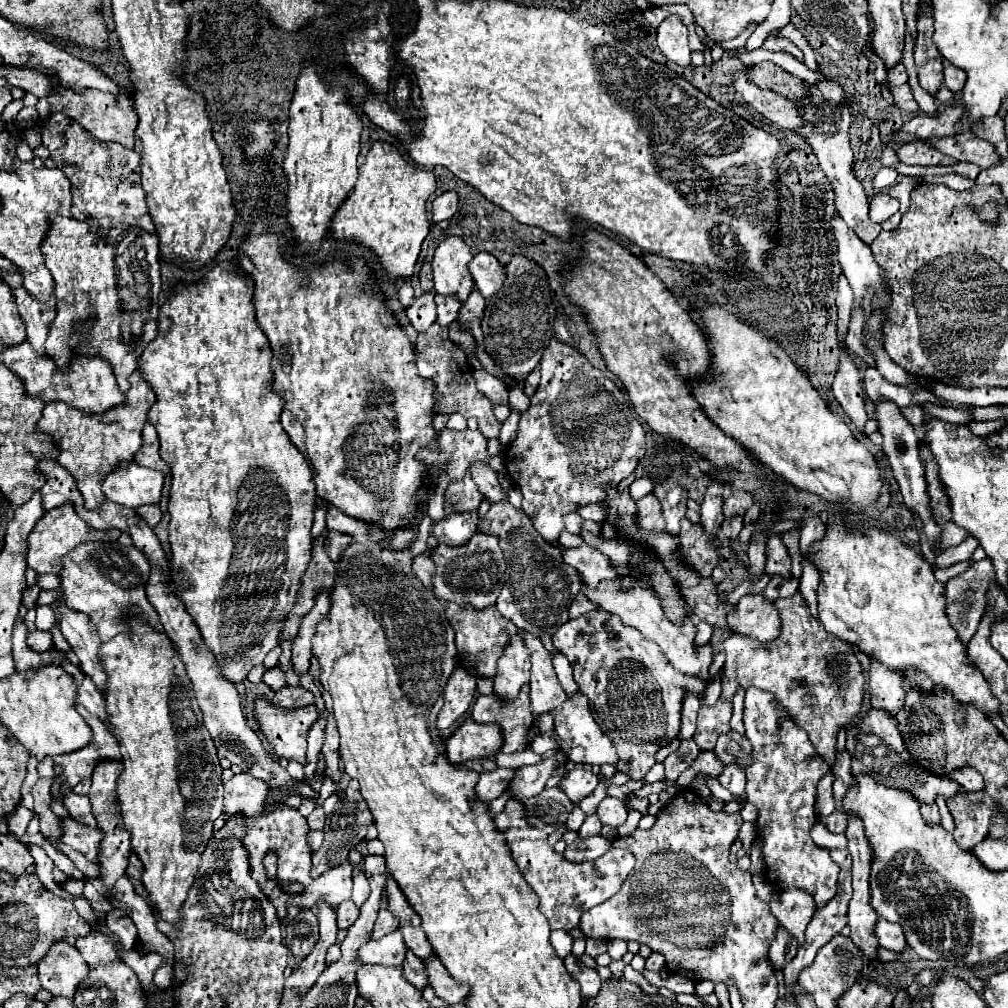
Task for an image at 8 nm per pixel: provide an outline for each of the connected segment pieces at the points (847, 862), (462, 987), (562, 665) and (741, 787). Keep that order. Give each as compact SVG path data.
M843 849L843 851L831 851L831 859L841 867L841 869L851 869L851 855L849 855L849 851L847 849Z
M437 957L431 961L425 961L425 967L429 971L429 985L435 989L437 997L447 1001L449 1005L465 1003L465 999L469 995L469 987L465 983L455 981Z
M559 653L559 655L553 655L553 667L555 667L557 679L559 679L561 687L565 689L567 697L575 695L575 693L579 691L579 687L577 687L575 679L573 679L573 667L571 667L571 663L567 661L567 657L561 655L561 653Z
M727 765L719 777L719 783L739 801L745 801L745 771L741 771L737 765Z

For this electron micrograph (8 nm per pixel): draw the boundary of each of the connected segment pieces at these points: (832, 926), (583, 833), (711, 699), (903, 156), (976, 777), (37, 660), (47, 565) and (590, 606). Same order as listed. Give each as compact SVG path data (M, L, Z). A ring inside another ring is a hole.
M841 871L837 881L837 895L821 909L815 911L813 921L809 923L805 931L805 943L799 947L799 953L791 963L785 965L785 987L791 991L791 987L797 981L797 975L811 965L815 959L819 947L823 947L831 937L835 937L845 925L847 925L847 905L851 899L851 873Z
M593 813L593 815L587 815L587 819L585 819L585 823L581 825L581 829L579 829L579 837L581 839L587 839L587 837L593 837L593 835L599 835L599 831L601 831L601 821L599 821L599 817Z
M722 669L714 677L712 683L708 684L704 690L704 705L714 706L721 694Z
M905 143L903 147L897 149L897 159L905 165L921 165L921 167L953 165L955 163L951 157L947 157L923 143Z
M961 767L959 771L951 771L949 777L955 779L959 783L959 787L963 787L963 791L967 791L967 793L983 789L983 777L979 775L979 771L975 771L971 767Z
M17 619L15 629L13 629L13 659L15 659L17 671L21 671L21 673L35 669L43 663L61 665L61 659L67 657L65 653L61 653L57 649L51 649L45 653L35 653L25 645L25 637L27 637L27 625L23 623L23 619Z
M67 501L51 511L47 511L41 521L35 525L33 533L29 535L29 551L27 551L27 565L33 567L39 575L41 573L59 573L63 569L63 555L75 549L77 543L91 541L91 539L103 539L111 537L111 531L97 531L91 525L87 525L73 509L73 503Z
M579 593L579 595L573 599L571 607L569 607L569 617L571 617L571 619L575 619L575 617L579 617L579 615L583 615L583 613L593 611L593 609L597 609L597 603L589 601L583 593Z

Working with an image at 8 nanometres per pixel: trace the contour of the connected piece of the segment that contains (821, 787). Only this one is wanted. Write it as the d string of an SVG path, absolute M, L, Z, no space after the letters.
M827 773L819 785L817 785L817 815L819 817L827 817L835 811L835 799L833 799L833 791L831 791L831 785L833 785L833 775Z

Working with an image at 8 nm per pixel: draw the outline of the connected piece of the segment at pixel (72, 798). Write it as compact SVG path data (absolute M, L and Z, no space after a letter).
M63 785L63 787L59 789L59 793L61 793L61 797L63 797L63 805L67 807L69 815L71 815L75 821L79 821L79 823L83 823L83 825L89 825L89 827L97 827L97 821L95 821L95 817L93 817L93 813L91 813L91 803L89 803L87 797L75 795L75 793L69 789L69 785Z

